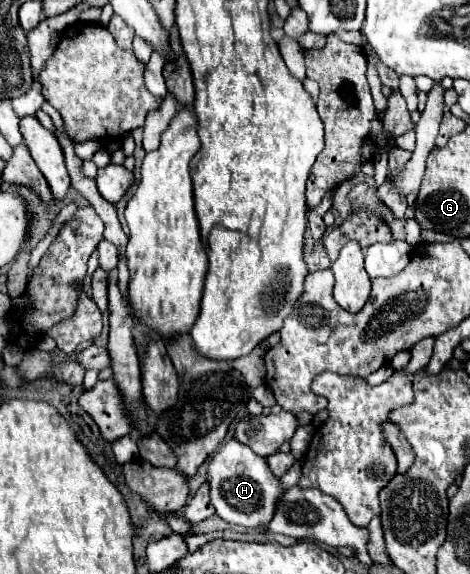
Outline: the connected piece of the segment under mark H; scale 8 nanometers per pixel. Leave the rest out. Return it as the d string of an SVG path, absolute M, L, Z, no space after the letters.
M235 438L221 444L219 450L213 454L207 482L211 486L211 502L217 514L225 522L243 528L259 528L263 524L269 524L271 516L275 514L275 504L279 502L279 496L283 496L281 482L269 470L267 460Z

